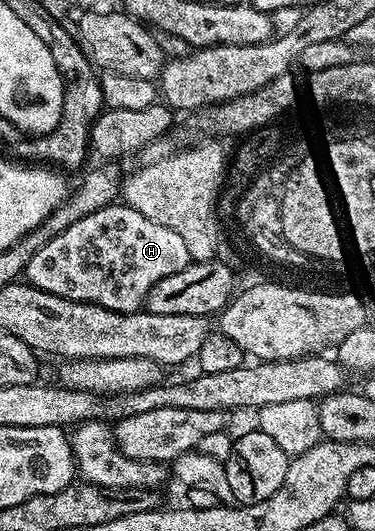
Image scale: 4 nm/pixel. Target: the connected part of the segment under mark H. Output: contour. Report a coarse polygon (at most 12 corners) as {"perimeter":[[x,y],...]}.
{"perimeter":[[114,202],[35,250],[59,298],[140,312],[189,263],[175,230]]}

